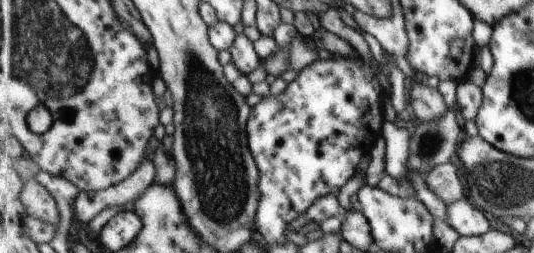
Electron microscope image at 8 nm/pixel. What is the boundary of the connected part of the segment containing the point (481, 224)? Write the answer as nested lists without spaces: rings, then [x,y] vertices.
[[[466,198],[447,206],[446,223],[452,226],[459,236],[480,237],[491,231],[492,227],[486,215]]]

